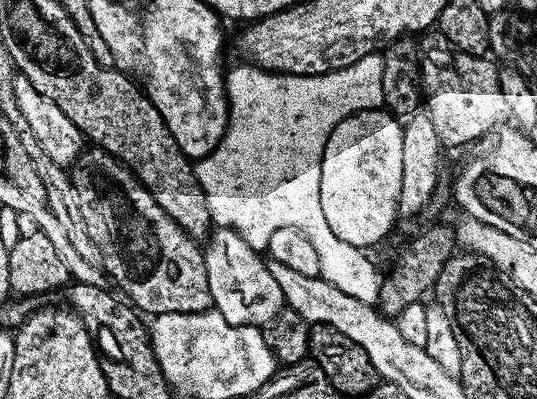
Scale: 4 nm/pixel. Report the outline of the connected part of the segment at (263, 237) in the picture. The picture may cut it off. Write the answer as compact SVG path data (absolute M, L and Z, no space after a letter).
M371 53L362 59L358 59L358 63L354 63L345 69L339 69L333 73L323 73L317 77L295 77L289 73L270 73L267 69L258 69L251 63L243 63L244 65L236 65L226 73L226 96L228 99L228 129L224 133L223 139L218 143L218 147L210 155L199 158L195 162L196 178L202 187L202 191L206 194L206 203L210 207L210 215L213 222L217 226L224 226L234 230L257 251L267 250L270 243L270 235L274 235L274 231L278 231L278 227L294 227L298 231L302 231L302 235L306 235L306 239L310 239L310 243L314 243L314 251L318 255L318 267L320 268L320 276L325 281L329 281L334 287L338 287L338 291L342 291L345 295L350 295L353 299L358 299L358 303L366 303L370 306L376 305L376 300L380 294L381 274L376 274L376 265L367 256L365 250L356 249L350 243L342 243L342 239L338 239L338 235L334 235L334 231L330 231L330 223L326 223L326 215L322 215L322 199L320 198L320 180L322 179L322 159L324 158L324 145L328 141L328 136L334 131L334 127L338 127L338 123L342 123L342 119L346 119L352 113L358 113L362 109L378 109L384 104L384 96L382 95L382 67L384 59L380 53Z

